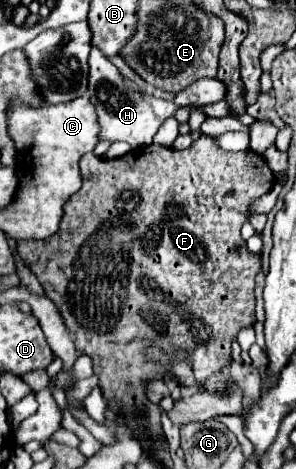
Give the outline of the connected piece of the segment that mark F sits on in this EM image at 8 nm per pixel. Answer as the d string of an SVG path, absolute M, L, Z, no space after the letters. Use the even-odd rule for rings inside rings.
M200 137L198 141L194 141L188 149L184 151L176 151L170 147L160 147L160 145L148 145L148 147L138 147L130 153L126 153L124 157L118 159L100 159L94 153L86 153L80 159L80 173L82 173L82 189L76 191L68 203L64 205L64 217L60 223L60 229L46 237L46 239L24 239L16 243L16 253L20 255L20 259L26 263L26 267L38 277L40 285L44 287L46 297L50 297L50 301L58 307L66 327L76 335L74 343L76 349L80 353L86 353L94 359L94 373L100 377L100 387L104 391L104 397L114 397L114 401L124 401L124 405L118 405L118 409L122 409L128 425L132 425L132 429L136 431L138 439L142 441L142 449L146 447L146 441L150 441L152 437L156 437L156 433L162 433L162 429L158 429L158 421L156 421L156 405L152 405L146 397L146 383L160 379L160 381L174 381L176 377L168 373L168 369L164 365L160 365L158 361L152 361L146 357L146 349L148 347L158 347L166 353L170 353L170 357L180 355L180 359L184 357L190 365L192 365L192 373L194 379L198 383L208 381L212 375L220 373L222 367L230 365L232 361L232 341L236 341L238 333L242 327L250 327L256 323L254 317L254 307L256 307L256 299L254 299L254 279L260 273L260 255L258 253L250 253L246 241L240 237L240 229L248 217L248 209L250 205L262 197L264 193L268 193L274 185L274 173L272 169L266 165L264 157L254 153L254 151L222 151L212 137Z

